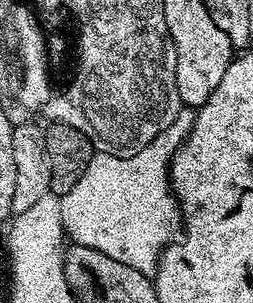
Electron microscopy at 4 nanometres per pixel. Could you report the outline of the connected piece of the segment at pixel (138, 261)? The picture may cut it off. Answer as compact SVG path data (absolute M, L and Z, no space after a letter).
M194 108L180 109L177 119L132 157L92 152L85 175L59 198L64 234L74 244L93 247L93 251L101 251L109 259L133 267L133 271L154 274L160 255L181 229L179 202L171 191L170 168L173 155L191 134L195 115Z

